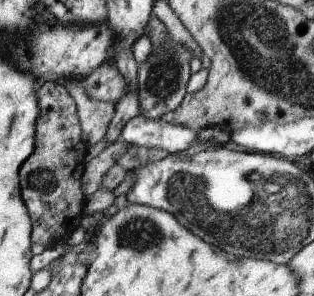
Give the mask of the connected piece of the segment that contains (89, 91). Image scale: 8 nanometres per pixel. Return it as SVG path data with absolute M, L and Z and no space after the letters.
M103 63L93 69L78 88L89 98L114 104L127 93L125 78L119 75L114 63Z

